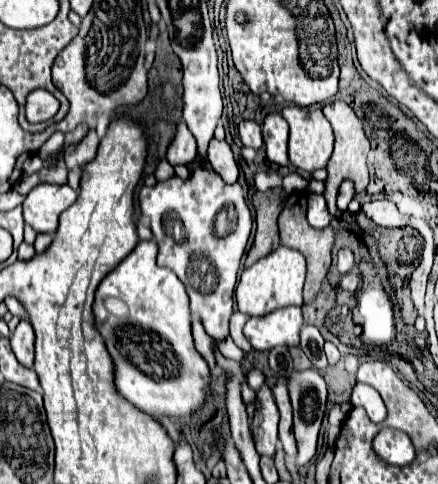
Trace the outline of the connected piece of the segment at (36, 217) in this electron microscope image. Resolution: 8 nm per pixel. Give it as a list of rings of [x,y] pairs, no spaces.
[[[38,184],[36,188],[30,190],[30,194],[22,204],[24,220],[36,232],[54,234],[58,228],[58,216],[74,202],[76,202],[76,190],[72,190],[68,184],[62,186]]]

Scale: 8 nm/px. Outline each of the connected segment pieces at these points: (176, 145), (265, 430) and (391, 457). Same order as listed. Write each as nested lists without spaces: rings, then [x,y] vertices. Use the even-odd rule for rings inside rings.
[[[184,122],[178,124],[176,136],[168,148],[166,158],[172,166],[176,166],[176,164],[192,166],[192,162],[196,160],[196,140],[192,140],[192,134],[188,132],[188,128],[184,128]]]
[[[268,384],[256,392],[256,412],[254,412],[254,444],[260,456],[274,456],[278,444],[279,411]]]
[[[382,428],[376,434],[372,446],[380,460],[394,466],[408,466],[416,456],[410,438],[396,428]]]

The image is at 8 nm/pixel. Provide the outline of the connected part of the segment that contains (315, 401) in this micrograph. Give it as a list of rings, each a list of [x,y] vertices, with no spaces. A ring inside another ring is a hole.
[[[288,368],[290,372],[290,400],[294,408],[294,434],[298,442],[298,466],[308,464],[316,456],[316,444],[318,444],[318,432],[326,410],[326,382],[318,372],[306,370],[306,372],[294,372],[294,368]]]

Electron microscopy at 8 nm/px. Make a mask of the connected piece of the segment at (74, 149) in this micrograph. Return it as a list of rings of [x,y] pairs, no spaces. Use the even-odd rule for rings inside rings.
[[[88,130],[88,134],[78,144],[66,146],[64,148],[64,164],[68,166],[68,170],[92,162],[96,158],[98,142],[100,142],[100,138],[98,138],[96,130]]]

